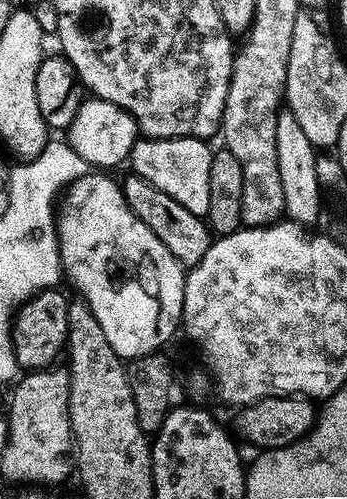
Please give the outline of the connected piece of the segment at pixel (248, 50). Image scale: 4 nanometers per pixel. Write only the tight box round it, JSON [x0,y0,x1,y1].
[220,22,295,227]

